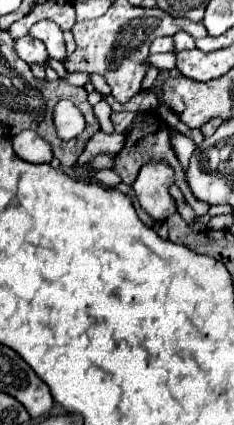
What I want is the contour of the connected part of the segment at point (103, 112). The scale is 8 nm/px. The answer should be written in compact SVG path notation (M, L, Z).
M101 100L97 106L95 106L95 116L99 118L99 124L101 124L101 130L105 130L105 132L113 132L113 122L111 122L111 106L105 102L105 100Z

